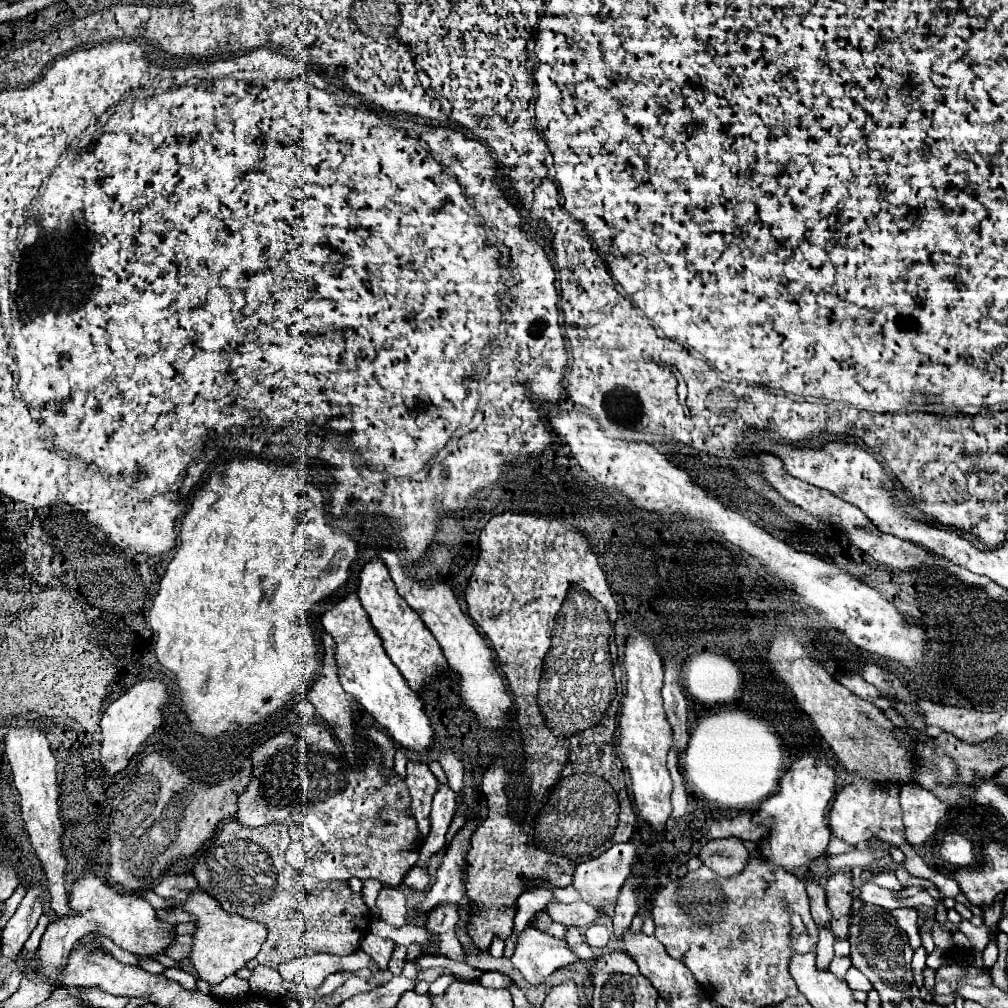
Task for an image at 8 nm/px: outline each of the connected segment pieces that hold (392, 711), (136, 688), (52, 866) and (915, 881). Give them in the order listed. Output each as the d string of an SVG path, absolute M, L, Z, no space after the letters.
M356 594L344 596L338 604L326 610L320 616L320 622L328 634L332 634L336 642L336 664L338 664L338 678L342 688L352 694L372 716L374 720L384 726L390 736L406 748L422 752L432 742L432 728L428 714L424 712L422 700L418 694L408 686L402 672L392 664L388 654L384 654L380 636L372 630L364 608Z
M142 678L106 708L100 720L100 730L102 730L100 758L108 774L116 774L128 766L130 758L140 750L142 742L162 724L162 710L168 706L168 702L170 696L162 680Z
M6 728L4 736L4 752L12 766L12 780L16 790L20 792L20 808L22 808L22 820L26 824L30 842L36 850L36 856L40 858L44 866L44 874L48 878L48 892L50 892L50 904L56 916L76 914L68 908L68 890L64 888L64 868L66 860L62 856L60 848L60 836L64 832L60 816L58 816L58 784L56 784L56 760L48 746L46 736L36 728Z
M897 865L894 874L904 888L922 887L926 889L933 886L930 881L911 876L902 865Z

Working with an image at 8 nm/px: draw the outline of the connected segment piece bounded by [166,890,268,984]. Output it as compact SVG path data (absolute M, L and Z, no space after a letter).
M190 890L186 902L176 902L172 898L166 898L166 904L168 908L184 910L196 918L194 920L196 932L192 934L192 950L188 954L188 960L198 972L198 976L208 984L218 984L226 976L244 968L244 964L260 952L260 946L268 934L264 924L224 912L220 904L214 898L210 898L204 890Z

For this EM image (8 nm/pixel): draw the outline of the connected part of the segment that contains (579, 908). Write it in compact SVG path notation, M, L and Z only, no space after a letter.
M550 898L546 904L546 912L552 920L564 924L564 926L586 926L592 924L598 918L598 912L592 906L586 906L586 902L560 902L556 898Z

